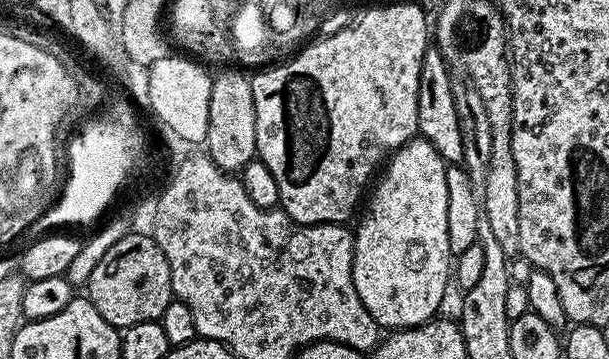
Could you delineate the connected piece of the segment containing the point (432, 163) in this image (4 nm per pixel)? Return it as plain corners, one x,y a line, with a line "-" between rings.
415,136
410,142
405,142
401,148
395,150
389,159
388,165
381,171
372,193
369,195
370,207
366,210
366,215
362,218
362,223
356,226
354,236
354,259
352,260
352,280
356,284
356,296
368,308
368,312
374,317
379,327
395,330
409,330
412,326
423,326
425,322
431,321
439,313
442,301
446,298
446,285
452,282
452,255
448,248
448,180
446,179
446,161
428,144
426,139
421,136

